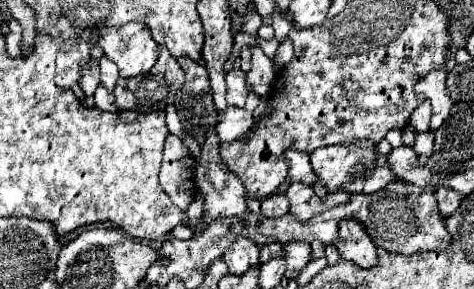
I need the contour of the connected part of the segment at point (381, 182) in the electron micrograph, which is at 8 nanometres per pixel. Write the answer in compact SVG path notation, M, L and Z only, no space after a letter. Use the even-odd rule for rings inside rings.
M381 157L379 161L377 161L377 169L373 171L373 175L365 181L365 189L363 189L363 193L375 193L375 191L379 191L379 189L383 189L389 181L393 181L393 179L397 179L395 177L395 173L391 173L391 169L387 167L387 157Z

